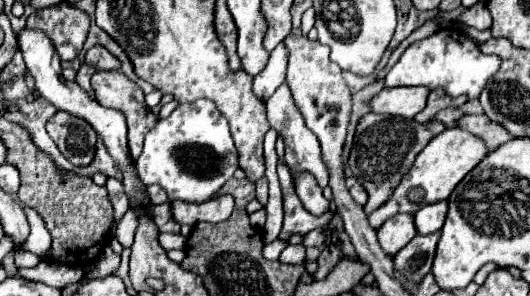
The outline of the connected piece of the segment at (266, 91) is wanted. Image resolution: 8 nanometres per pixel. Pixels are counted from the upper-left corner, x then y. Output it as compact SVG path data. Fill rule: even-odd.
M284 41L270 53L270 61L264 67L262 73L258 73L254 77L254 85L252 91L258 99L266 101L284 81L284 71L286 71L286 63L288 63L288 49L284 45Z

